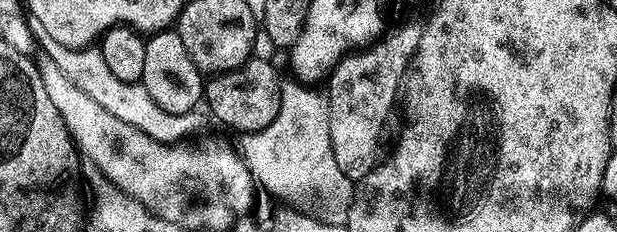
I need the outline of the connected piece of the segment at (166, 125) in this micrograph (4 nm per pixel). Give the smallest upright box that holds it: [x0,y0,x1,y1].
[47,41,211,144]

